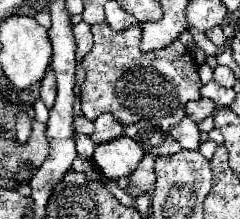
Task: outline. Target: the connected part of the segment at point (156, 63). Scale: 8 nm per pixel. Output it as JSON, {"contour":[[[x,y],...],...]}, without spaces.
{"contour":[[[101,22],[93,24],[91,32],[95,44],[83,58],[85,82],[81,84],[83,114],[89,120],[95,120],[103,112],[111,112],[121,124],[149,120],[161,130],[171,130],[185,116],[185,104],[201,98],[199,90],[203,84],[199,80],[197,64],[179,40],[173,40],[163,50],[141,52],[139,24],[131,26],[127,32],[113,32],[107,22]]]}

